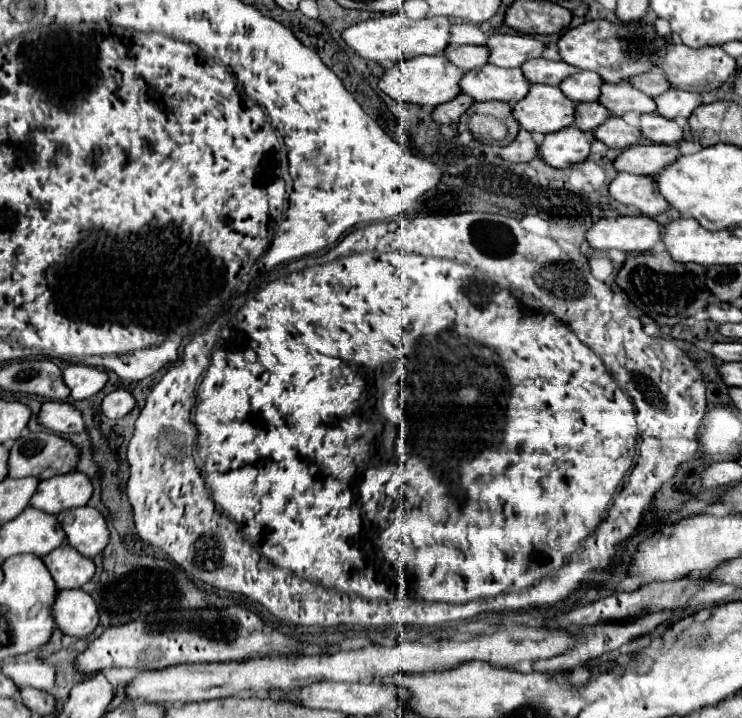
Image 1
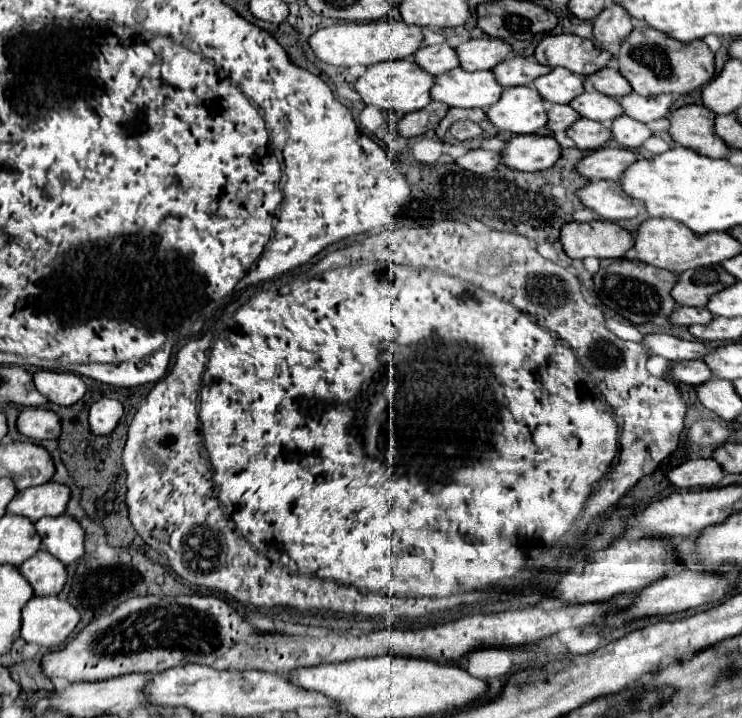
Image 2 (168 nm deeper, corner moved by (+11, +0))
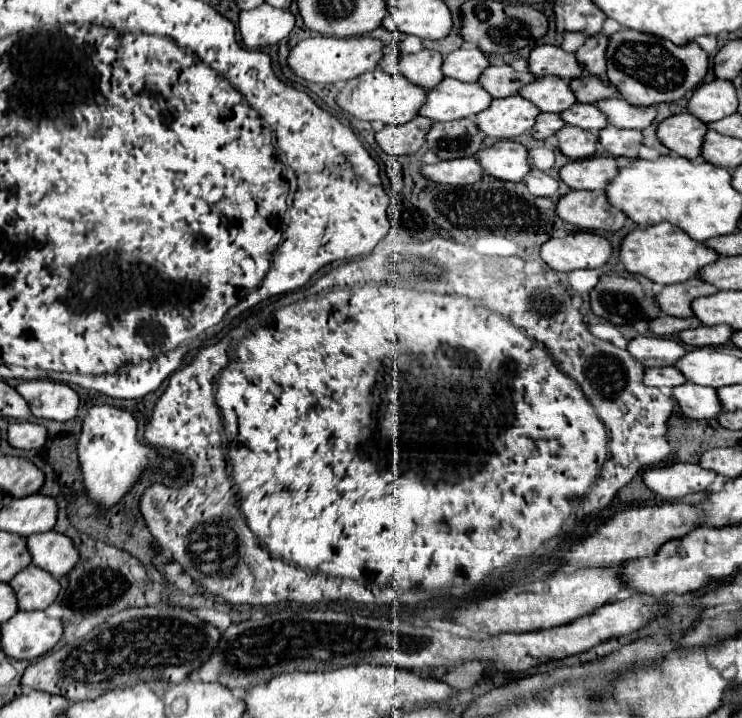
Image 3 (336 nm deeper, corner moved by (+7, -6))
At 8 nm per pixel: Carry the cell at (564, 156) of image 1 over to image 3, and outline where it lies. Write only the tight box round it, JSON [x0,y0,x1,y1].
[477,140,531,182]

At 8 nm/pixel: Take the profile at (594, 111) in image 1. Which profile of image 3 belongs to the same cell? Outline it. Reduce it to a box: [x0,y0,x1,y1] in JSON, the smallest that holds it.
[533,114,565,140]

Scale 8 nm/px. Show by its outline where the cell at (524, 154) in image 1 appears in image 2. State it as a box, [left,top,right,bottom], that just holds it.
[455,150,501,174]

